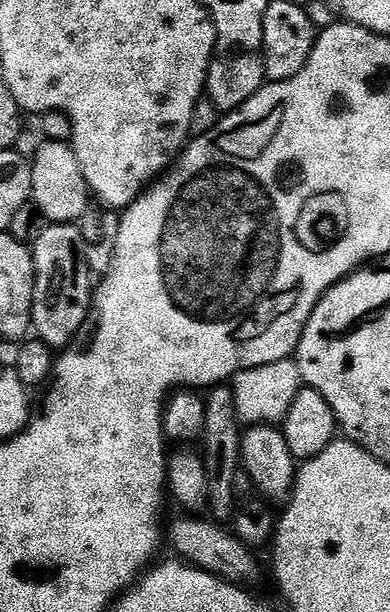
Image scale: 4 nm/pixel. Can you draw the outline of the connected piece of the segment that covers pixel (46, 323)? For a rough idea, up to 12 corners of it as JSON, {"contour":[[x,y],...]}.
{"contour":[[77,223],[32,243],[32,330],[64,349],[81,332],[95,283]]}

